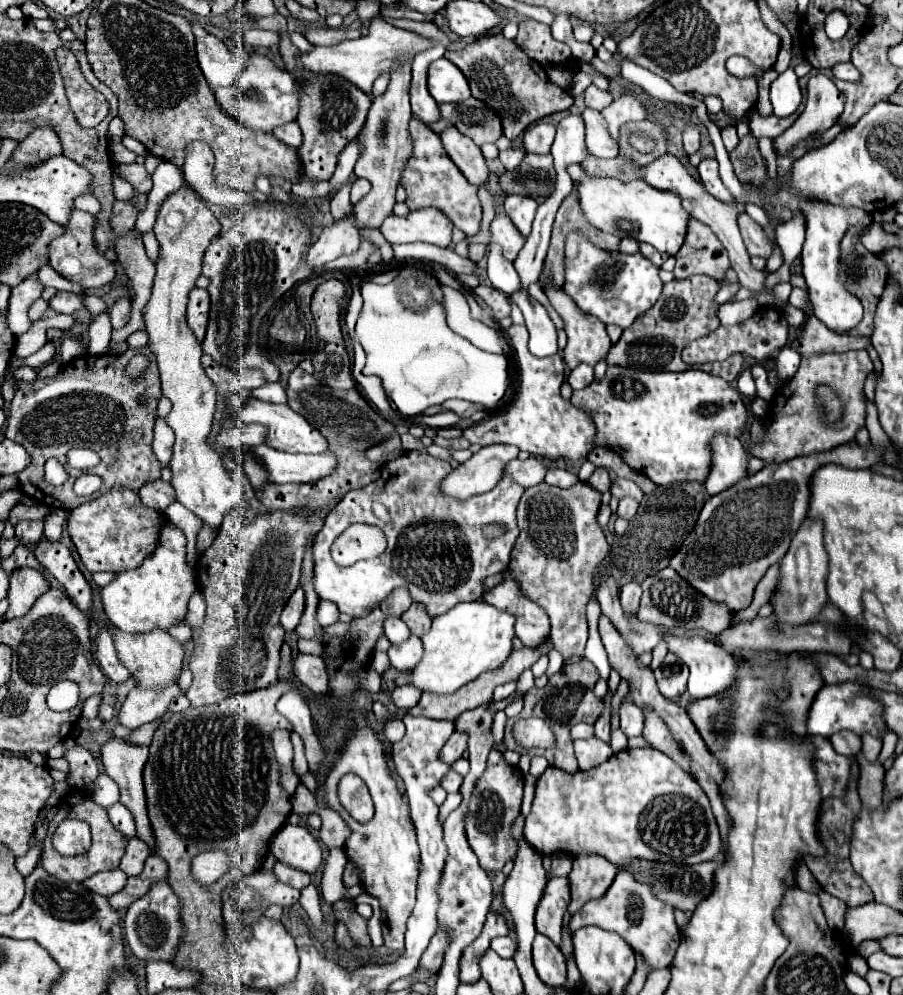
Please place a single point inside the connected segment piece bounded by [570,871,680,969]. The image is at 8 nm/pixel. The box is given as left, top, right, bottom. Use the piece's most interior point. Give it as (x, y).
(654, 935)

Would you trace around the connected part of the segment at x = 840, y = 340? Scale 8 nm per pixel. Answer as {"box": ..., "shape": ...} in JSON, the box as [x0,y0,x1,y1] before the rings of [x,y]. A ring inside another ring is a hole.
{"box":[794,317,870,355],"shape":[[[808,317],[806,329],[798,341],[794,341],[794,347],[800,351],[800,355],[814,355],[814,353],[844,353],[850,349],[866,349],[870,347],[870,337],[836,337],[824,323],[820,323],[816,317]]]}

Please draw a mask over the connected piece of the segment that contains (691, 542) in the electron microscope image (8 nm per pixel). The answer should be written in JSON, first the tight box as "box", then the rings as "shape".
{"box":[670,443,880,613],"shape":[[[856,443],[840,445],[840,449],[820,453],[820,457],[798,457],[786,461],[784,465],[766,465],[756,475],[744,477],[704,503],[692,533],[670,559],[670,567],[710,601],[724,603],[734,613],[746,609],[752,603],[758,581],[770,565],[786,555],[792,537],[806,519],[808,477],[816,471],[816,467],[838,463],[844,467],[864,469],[878,461],[880,451],[872,445],[862,449]]]}

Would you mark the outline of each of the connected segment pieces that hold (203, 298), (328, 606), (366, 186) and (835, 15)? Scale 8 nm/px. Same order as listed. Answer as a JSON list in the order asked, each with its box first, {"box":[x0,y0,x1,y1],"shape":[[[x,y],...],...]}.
[{"box":[188,287,210,341],"shape":[[[194,287],[190,291],[190,301],[188,301],[188,327],[194,331],[198,341],[202,341],[206,335],[208,311],[210,311],[210,295],[206,293],[206,289]]]},{"box":[316,601,338,627],"shape":[[[320,601],[318,605],[318,613],[316,613],[316,621],[320,621],[322,627],[328,627],[328,625],[334,625],[338,621],[338,611],[336,611],[336,605],[332,605],[330,601]]]},{"box":[350,179,370,205],"shape":[[[356,179],[356,181],[352,183],[352,193],[350,193],[352,203],[356,205],[368,191],[370,191],[370,183],[368,183],[366,179]]]},{"box":[826,11,850,39],"shape":[[[832,11],[826,19],[826,33],[830,39],[842,39],[848,27],[850,27],[848,17],[842,11]]]}]

